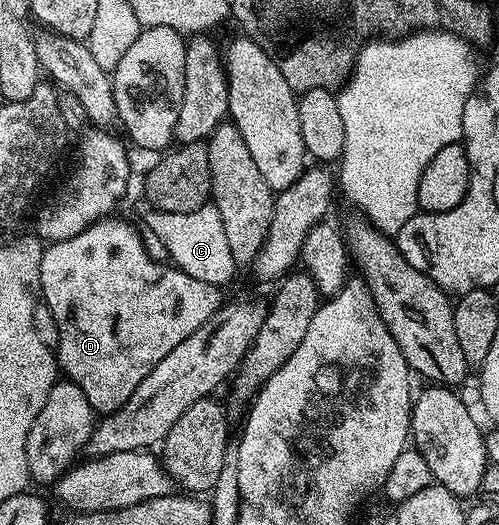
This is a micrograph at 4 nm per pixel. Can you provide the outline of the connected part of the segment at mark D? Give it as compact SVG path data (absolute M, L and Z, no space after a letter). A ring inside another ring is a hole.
M111 219L96 220L71 238L52 241L41 253L41 275L39 277L40 299L41 296L45 299L42 300L44 307L53 311L55 326L59 326L59 342L55 349L55 355L60 371L74 384L81 387L83 394L87 394L87 402L91 402L93 411L97 414L112 414L118 408L124 406L127 398L131 398L135 386L139 386L139 382L143 378L147 378L147 374L151 374L151 370L155 370L155 366L159 366L159 362L163 362L163 358L167 358L167 354L171 354L171 350L175 350L175 346L179 346L179 342L183 342L183 338L195 334L195 330L199 330L205 324L210 323L221 304L217 297L208 293L210 292L208 285L196 281L195 278L189 277L180 269L170 266L168 263L165 263L165 265L153 260L152 254L145 249L140 234L127 221Z

